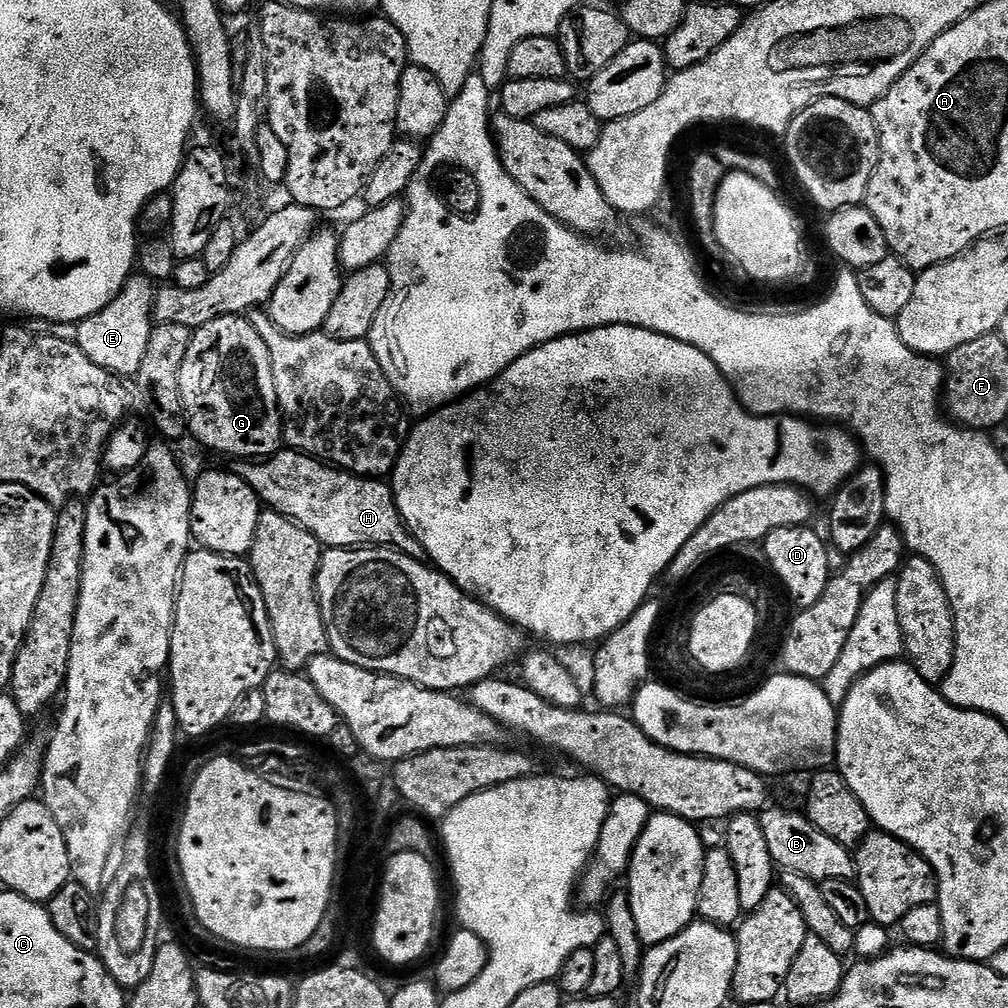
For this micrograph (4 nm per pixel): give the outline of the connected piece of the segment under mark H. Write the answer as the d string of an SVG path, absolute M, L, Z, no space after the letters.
M281 450L267 458L255 462L240 462L234 471L242 477L254 490L261 505L267 506L273 512L289 516L296 524L301 524L314 538L320 540L324 548L363 548L365 546L387 546L405 552L415 560L428 560L426 550L416 537L411 535L400 518L396 509L396 497L392 495L391 487L383 479L367 476L354 476L351 472L343 471L335 466L329 466L325 461L315 456L305 456L302 452Z

